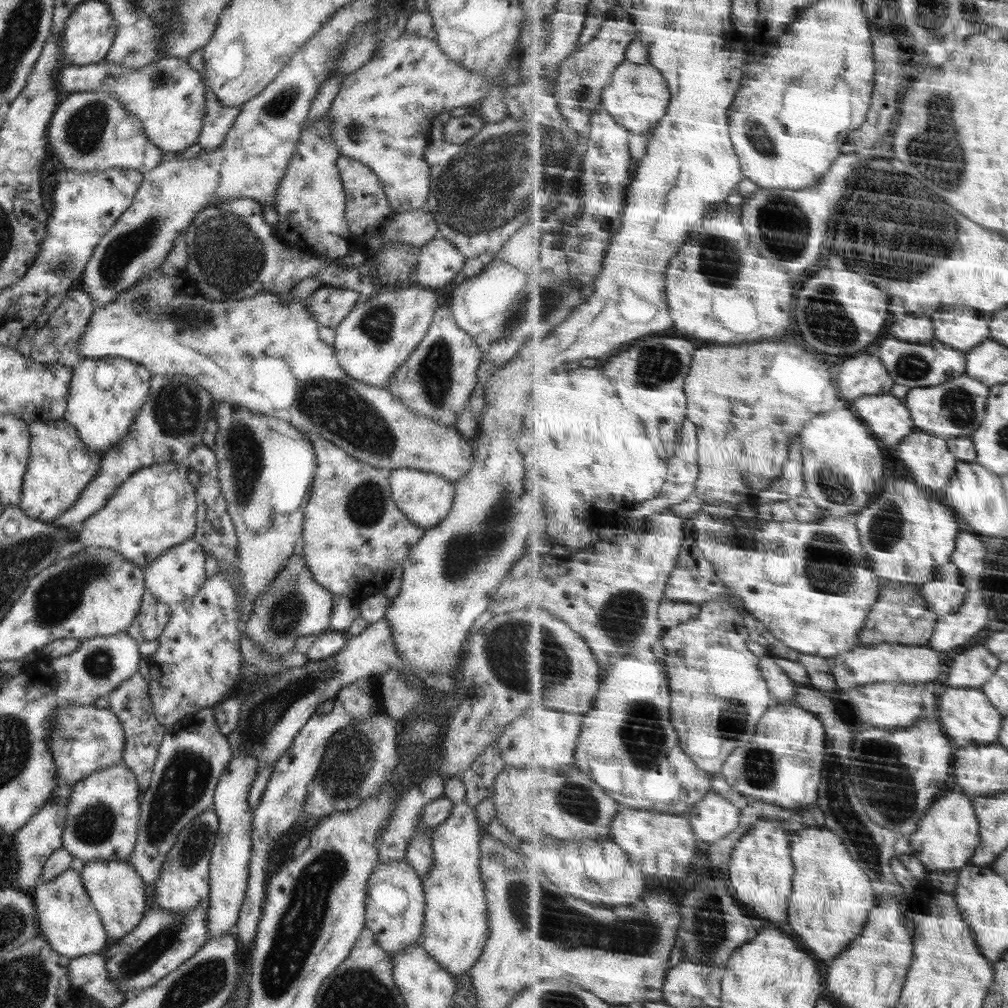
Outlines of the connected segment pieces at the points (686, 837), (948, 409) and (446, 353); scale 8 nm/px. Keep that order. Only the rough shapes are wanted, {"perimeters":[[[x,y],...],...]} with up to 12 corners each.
{"perimeters":[[[622,807],[611,838],[646,876],[661,852],[694,860],[687,814]],[[968,374],[911,389],[918,429],[972,437],[987,418],[991,385]],[[449,308],[386,388],[408,410],[455,428],[483,352]]]}

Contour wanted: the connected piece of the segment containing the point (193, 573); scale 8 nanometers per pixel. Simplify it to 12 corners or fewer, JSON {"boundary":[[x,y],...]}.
{"boundary":[[190,538],[144,567],[145,588],[173,607],[205,583],[205,553]]}

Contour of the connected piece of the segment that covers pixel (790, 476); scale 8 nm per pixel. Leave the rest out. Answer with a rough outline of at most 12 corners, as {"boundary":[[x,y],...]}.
{"boundary":[[792,444],[784,476],[762,491],[762,502],[790,501],[807,493],[804,444]]}

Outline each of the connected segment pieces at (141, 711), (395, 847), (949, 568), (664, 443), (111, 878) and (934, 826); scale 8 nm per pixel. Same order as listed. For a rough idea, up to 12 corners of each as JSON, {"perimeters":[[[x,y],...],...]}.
{"perimeters":[[[140,671],[109,694],[143,792],[166,732]],[[438,773],[400,795],[379,834],[379,863],[405,861],[419,814],[443,796]],[[950,562],[923,586],[924,596],[940,614],[957,613],[971,589]],[[645,336],[606,364],[660,454],[682,444],[698,346]],[[93,860],[79,873],[110,940],[145,913],[130,862]],[[941,797],[911,841],[928,870],[962,870],[980,846],[974,798]]]}

